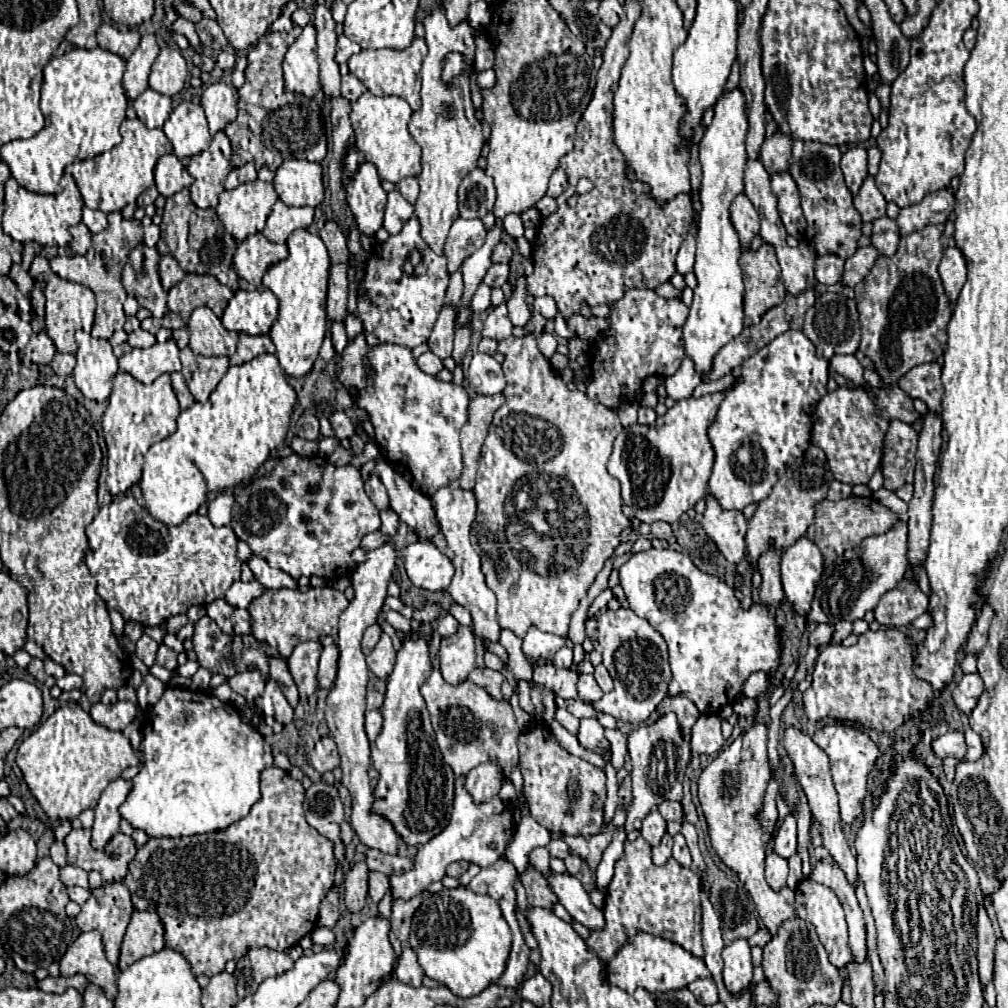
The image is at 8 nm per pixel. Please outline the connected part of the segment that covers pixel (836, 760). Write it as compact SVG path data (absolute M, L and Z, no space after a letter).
M826 723L818 731L814 731L812 739L826 751L830 757L830 771L832 779L840 797L840 819L842 823L851 824L856 817L862 815L864 799L868 797L870 789L868 783L872 779L872 769L882 757L882 751L876 747L876 743L870 739L870 735L862 729L854 729L842 723Z

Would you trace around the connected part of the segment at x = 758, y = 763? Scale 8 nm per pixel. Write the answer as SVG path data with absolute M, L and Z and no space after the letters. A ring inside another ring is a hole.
M754 723L746 733L738 735L730 743L730 747L726 745L720 755L702 771L698 779L698 797L704 817L708 821L712 847L746 885L748 893L756 903L756 911L764 927L770 931L770 935L776 935L778 927L794 917L794 891L770 891L764 879L764 849L770 839L770 833L762 831L762 821L756 813L762 811L762 799L770 779L766 741L768 727L764 723Z

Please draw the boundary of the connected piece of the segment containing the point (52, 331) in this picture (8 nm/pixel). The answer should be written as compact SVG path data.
M56 273L50 275L44 293L46 293L46 333L48 337L54 341L60 353L76 353L76 341L74 341L76 329L90 331L92 321L94 321L94 309L96 309L94 293L80 283L60 279Z

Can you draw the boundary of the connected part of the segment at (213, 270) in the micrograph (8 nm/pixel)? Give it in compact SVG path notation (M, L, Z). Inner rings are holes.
M182 189L180 193L166 199L160 231L162 231L162 237L160 237L160 243L156 245L160 255L170 253L172 257L176 257L180 267L186 273L214 275L222 285L230 287L232 291L238 289L238 275L232 267L232 255L236 251L236 241L226 233L214 209L202 211L192 203L188 189Z

